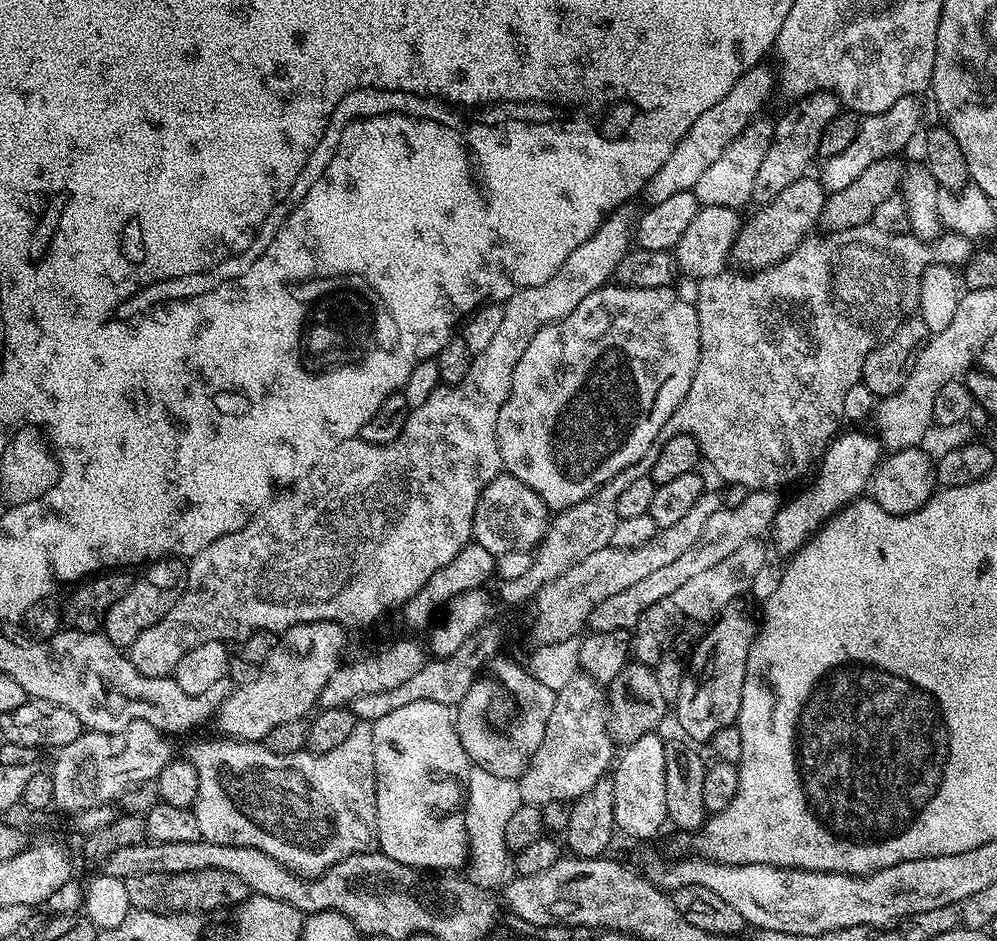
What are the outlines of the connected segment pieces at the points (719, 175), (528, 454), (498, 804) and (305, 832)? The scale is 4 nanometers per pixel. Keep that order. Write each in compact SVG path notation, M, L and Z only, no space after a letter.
M757 118L748 124L742 135L730 142L721 156L698 177L694 191L701 206L726 206L740 210L743 204L753 203L754 178L766 158L766 150L770 150L772 135L776 133L775 123L764 119Z
M605 286L586 294L578 306L566 318L547 324L534 338L530 338L530 346L522 353L522 358L514 366L510 394L498 410L498 450L503 471L507 475L521 480L530 490L534 490L542 498L549 510L561 510L582 502L606 482L610 482L619 471L638 462L652 447L658 438L662 426L666 426L666 418L674 414L676 407L686 398L686 390L690 390L690 382L694 378L694 370L700 357L700 331L698 330L698 314L696 305L691 299L683 300L672 288L625 288L623 286Z
M475 766L469 767L468 787L464 798L464 821L470 845L470 863L466 868L466 876L482 890L492 890L492 814L506 814L502 816L500 828L496 828L500 830L500 834L505 834L506 824L521 804L517 781L499 778Z
M356 723L354 730L346 737L346 742L326 754L316 754L307 750L298 754L274 754L260 742L231 738L219 739L204 740L201 744L194 745L192 753L190 753L192 766L194 770L198 770L198 794L196 795L194 811L203 839L215 844L233 844L234 846L252 847L254 850L260 850L266 856L276 859L281 866L305 878L319 877L336 863L350 858L351 855L366 853L376 844L376 767L374 766L374 734L371 723Z

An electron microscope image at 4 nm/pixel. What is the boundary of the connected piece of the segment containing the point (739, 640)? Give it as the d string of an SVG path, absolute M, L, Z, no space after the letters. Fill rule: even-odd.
M736 603L724 608L728 620L719 615L707 629L712 640L720 636L720 648L712 644L708 652L712 652L712 660L708 660L708 672L698 672L696 689L692 697L681 699L676 712L676 720L680 728L692 740L710 742L718 730L733 727L741 719L744 706L744 683L746 682L746 662L750 658L752 644L756 641L758 620L748 620L753 609L748 607L744 612L736 612ZM728 640L736 640L736 644L728 644Z

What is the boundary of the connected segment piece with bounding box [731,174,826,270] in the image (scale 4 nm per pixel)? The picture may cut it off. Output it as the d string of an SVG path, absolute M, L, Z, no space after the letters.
M806 174L798 178L798 182L790 182L782 194L761 203L760 209L749 220L747 217L743 221L740 236L732 247L731 263L744 270L759 270L774 266L786 258L803 240L813 235L815 228L812 227L820 224L825 199L825 188L815 175Z

